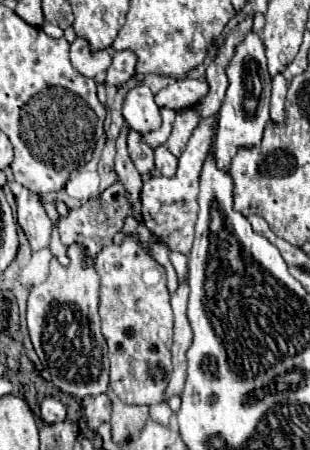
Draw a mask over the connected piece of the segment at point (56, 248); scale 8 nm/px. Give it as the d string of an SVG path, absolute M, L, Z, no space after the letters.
M53 227L53 235L51 235L49 251L51 251L57 259L61 259L61 263L69 263L69 259L65 259L65 251L67 251L67 247L61 245L61 241L57 239L57 229L55 229L55 227Z

